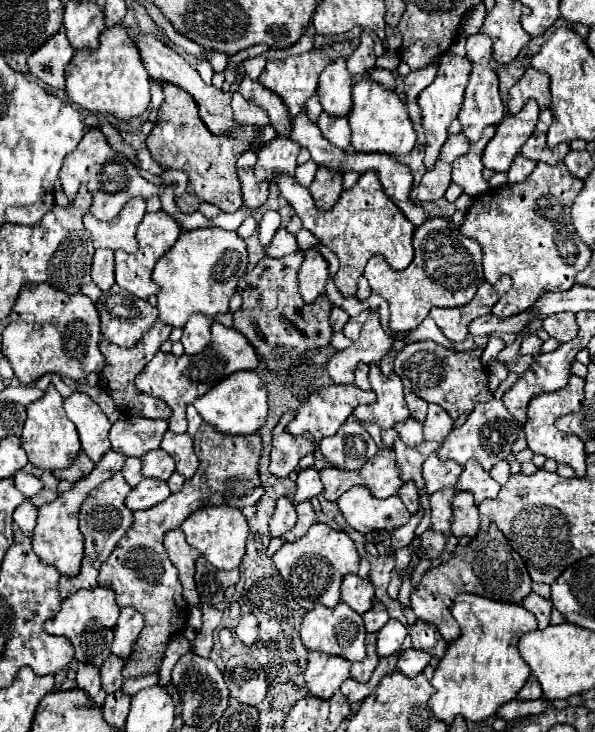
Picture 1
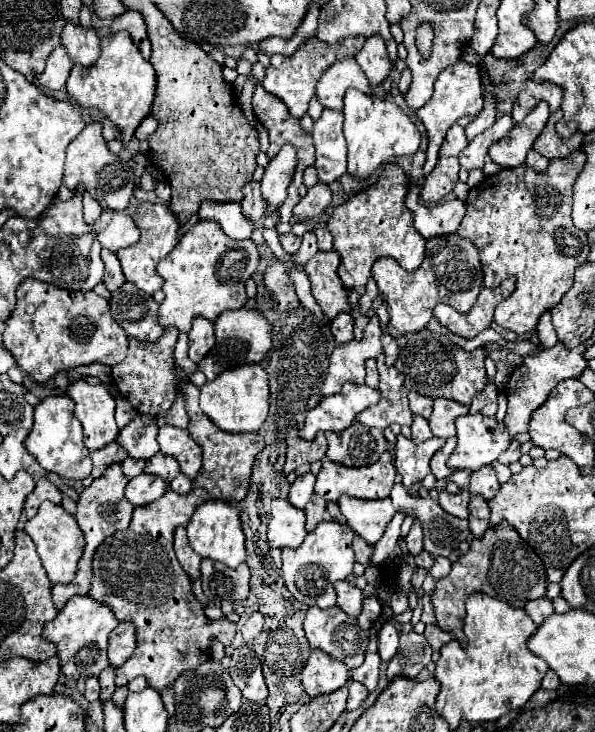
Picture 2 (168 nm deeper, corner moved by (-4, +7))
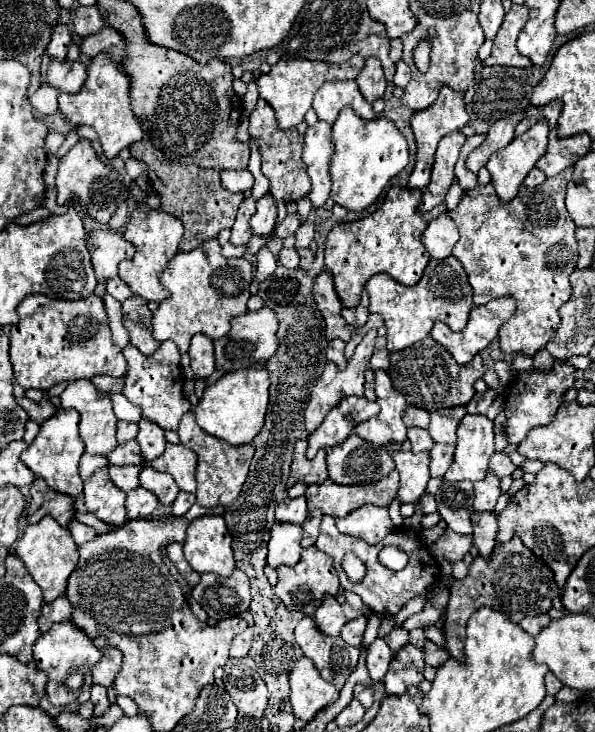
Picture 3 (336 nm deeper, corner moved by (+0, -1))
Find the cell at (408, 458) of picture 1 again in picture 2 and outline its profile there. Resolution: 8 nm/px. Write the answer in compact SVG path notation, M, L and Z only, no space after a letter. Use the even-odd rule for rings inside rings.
M398 435L396 441L396 469L402 475L402 485L410 489L414 483L420 483L430 473L432 455L446 443L446 439L432 437L424 443L414 443L404 435Z

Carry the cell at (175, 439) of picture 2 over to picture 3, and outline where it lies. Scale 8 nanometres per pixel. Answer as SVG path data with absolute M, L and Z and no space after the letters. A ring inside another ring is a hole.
M166 443L166 451L158 459L154 459L150 465L156 471L170 473L182 491L194 493L196 491L196 461L198 461L196 453L184 447L182 443L178 445Z

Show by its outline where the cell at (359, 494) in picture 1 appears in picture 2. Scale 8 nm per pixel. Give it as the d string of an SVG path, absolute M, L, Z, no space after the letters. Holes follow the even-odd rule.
M342 495L338 499L338 507L342 515L346 517L348 525L370 545L376 543L384 535L386 525L396 513L388 497L378 499L378 501L364 501L364 499Z

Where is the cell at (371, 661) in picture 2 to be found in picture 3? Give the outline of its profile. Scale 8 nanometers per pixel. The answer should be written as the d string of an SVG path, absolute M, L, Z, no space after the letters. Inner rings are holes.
M356 685L354 687L354 697L368 709L370 705L372 705L372 701L374 701L374 697L372 697L374 693L372 693L372 687L366 687L366 685Z

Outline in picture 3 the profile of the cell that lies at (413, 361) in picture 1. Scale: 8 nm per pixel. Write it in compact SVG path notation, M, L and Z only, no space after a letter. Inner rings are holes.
M426 337L402 351L390 353L390 369L396 373L388 373L390 379L400 379L392 381L394 387L406 397L408 405L422 407L426 411L440 409L440 407L456 407L456 405L468 405L470 399L474 397L474 381L484 375L484 365L482 365L482 355L476 355L472 363L468 365L458 365L452 355L436 343L432 337ZM408 387L408 389L400 389Z

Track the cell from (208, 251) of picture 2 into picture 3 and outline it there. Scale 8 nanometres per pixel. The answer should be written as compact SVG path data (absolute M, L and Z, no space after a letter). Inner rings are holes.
M212 237L192 251L176 253L162 271L160 283L170 295L154 311L152 335L158 341L174 341L180 353L186 353L192 335L204 333L210 339L220 339L230 331L230 319L248 311L246 301L250 297L252 263L244 257L222 257L222 247L218 239Z

